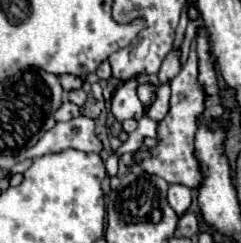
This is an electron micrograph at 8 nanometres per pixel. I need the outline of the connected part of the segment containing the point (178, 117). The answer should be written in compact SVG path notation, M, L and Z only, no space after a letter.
M196 38L190 42L190 54L188 54L188 60L182 66L180 74L170 80L170 88L172 88L172 100L170 100L172 106L170 106L168 116L158 124L160 144L150 152L140 150L136 154L136 162L140 164L142 170L146 170L148 174L156 174L156 176L164 178L168 184L182 184L182 186L194 190L204 180L204 172L202 172L200 160L194 154L194 138L196 138L196 130L200 128L202 114L204 114L204 108L206 108L204 106L206 104L206 90L198 82Z

